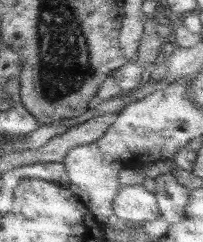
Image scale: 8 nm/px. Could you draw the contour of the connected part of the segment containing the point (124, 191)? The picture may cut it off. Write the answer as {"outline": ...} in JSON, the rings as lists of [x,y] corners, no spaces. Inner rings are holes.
{"outline":[[[141,183],[120,185],[111,204],[112,214],[126,223],[142,224],[160,217],[154,194]]]}

